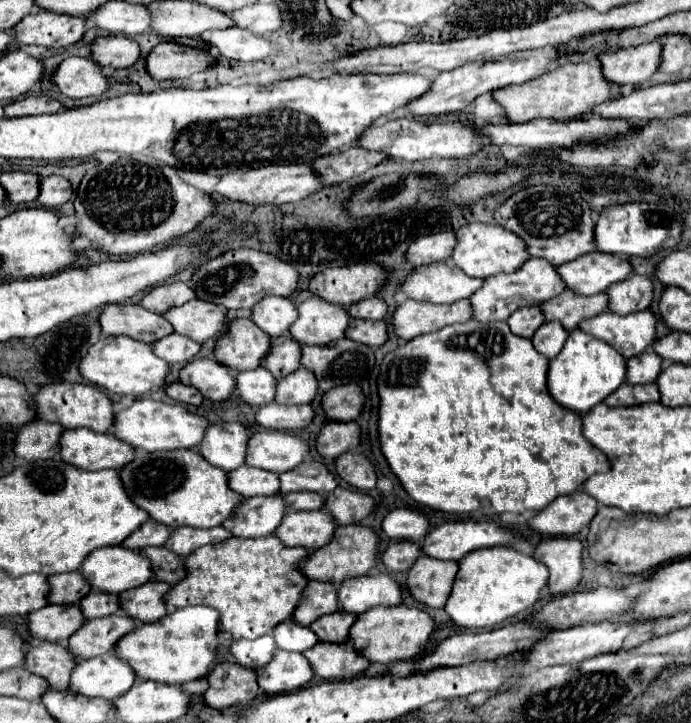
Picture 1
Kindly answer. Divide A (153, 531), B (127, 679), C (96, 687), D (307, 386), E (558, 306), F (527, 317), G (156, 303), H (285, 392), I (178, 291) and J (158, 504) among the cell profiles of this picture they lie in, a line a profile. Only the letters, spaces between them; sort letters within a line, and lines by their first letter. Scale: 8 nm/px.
A
B C
D H
E
F
G I
J

